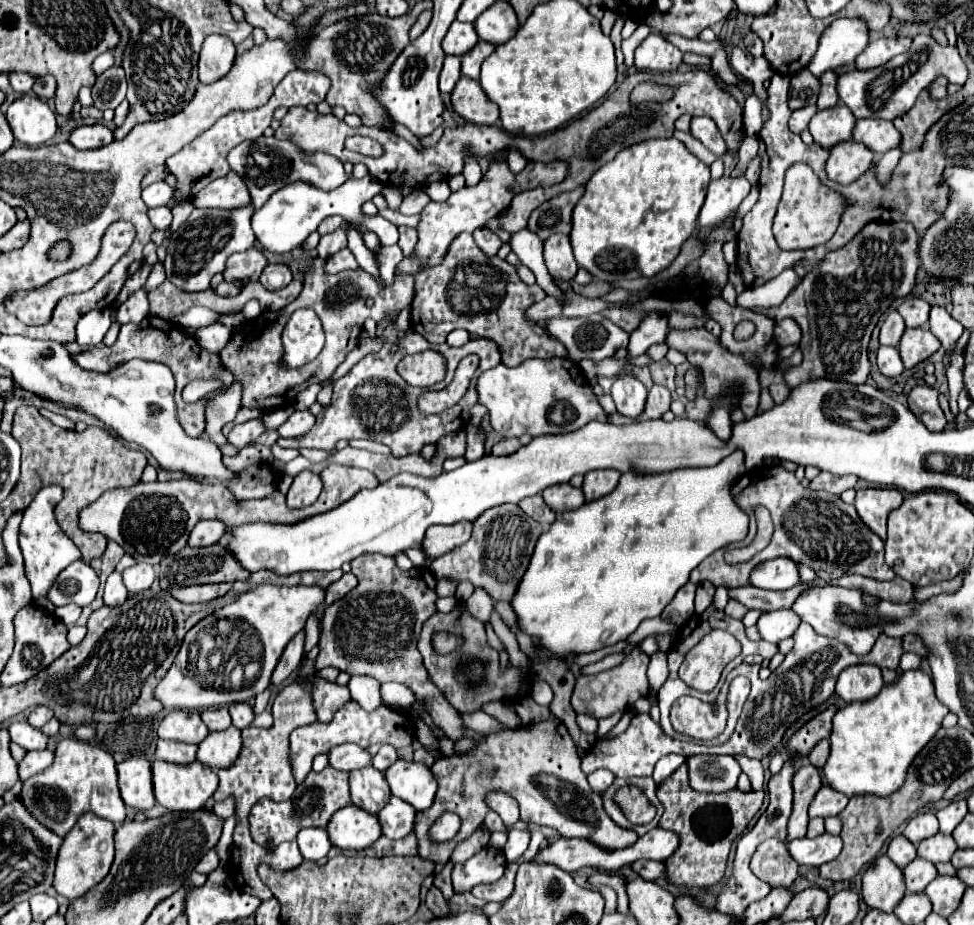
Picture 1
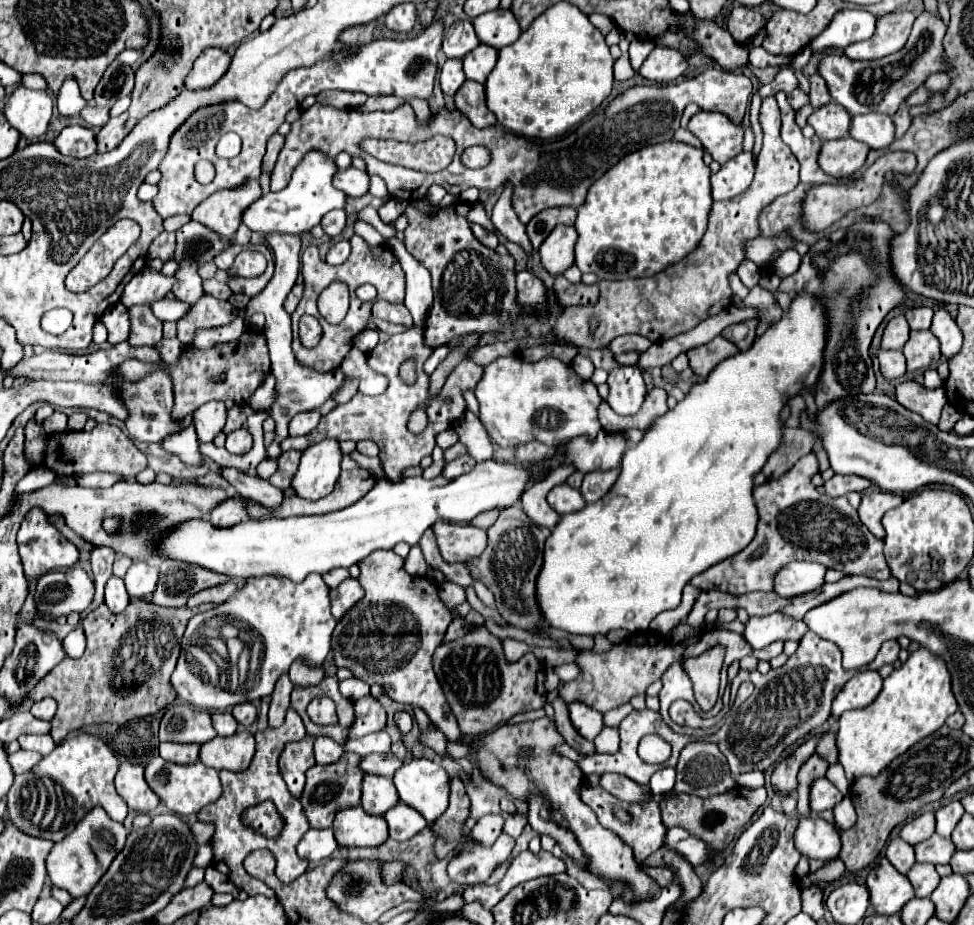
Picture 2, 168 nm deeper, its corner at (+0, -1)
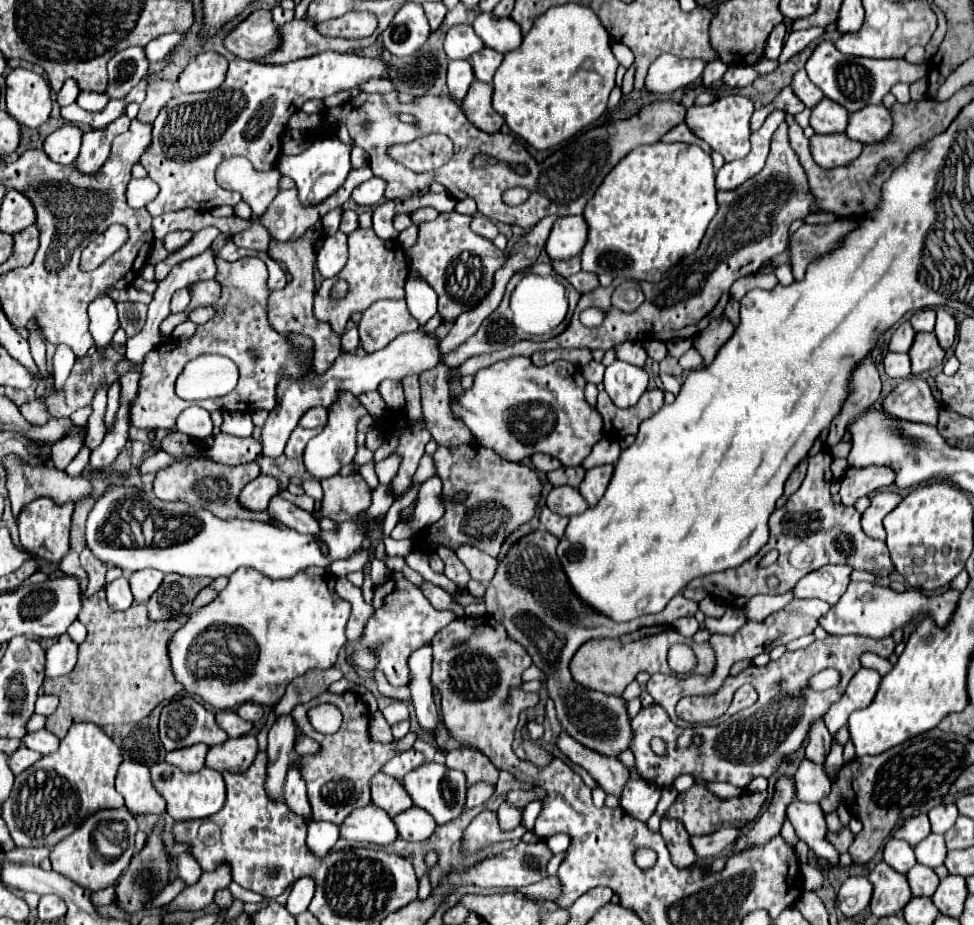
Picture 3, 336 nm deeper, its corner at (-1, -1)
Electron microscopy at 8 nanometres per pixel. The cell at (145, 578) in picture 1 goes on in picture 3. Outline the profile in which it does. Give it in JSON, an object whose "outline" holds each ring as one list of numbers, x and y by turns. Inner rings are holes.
{"outline":[[144,568,140,572,132,572,130,574,130,588,132,588,134,600,136,602,148,602,148,598,162,584,162,578,164,578,164,574,156,572,152,568]]}

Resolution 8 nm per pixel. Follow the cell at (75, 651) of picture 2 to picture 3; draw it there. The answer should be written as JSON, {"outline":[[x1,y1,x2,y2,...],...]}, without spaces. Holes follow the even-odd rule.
{"outline":[[66,634,56,640,46,650,46,676,64,676,68,674,78,660,78,644]]}

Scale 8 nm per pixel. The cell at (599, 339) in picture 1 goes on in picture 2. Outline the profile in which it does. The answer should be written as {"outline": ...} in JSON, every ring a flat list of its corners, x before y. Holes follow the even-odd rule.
{"outline":[[625,334,625,336,619,336,613,340,613,344,609,346,609,352,613,354,623,354,623,352,645,352,653,342,645,336,639,336,639,334]]}

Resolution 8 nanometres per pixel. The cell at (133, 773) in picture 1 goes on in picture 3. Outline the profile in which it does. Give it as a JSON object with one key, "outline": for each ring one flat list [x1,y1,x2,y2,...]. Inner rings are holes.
{"outline":[[122,762,116,776,116,790,124,796,126,808,134,814,164,814,166,802,154,790,148,766,138,762]]}

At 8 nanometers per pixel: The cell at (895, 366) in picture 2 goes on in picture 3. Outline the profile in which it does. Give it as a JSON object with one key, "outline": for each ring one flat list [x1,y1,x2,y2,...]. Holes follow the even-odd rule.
{"outline":[[888,352,884,356,884,370,890,378,904,380,910,376,910,358,908,354,898,354,898,352]]}

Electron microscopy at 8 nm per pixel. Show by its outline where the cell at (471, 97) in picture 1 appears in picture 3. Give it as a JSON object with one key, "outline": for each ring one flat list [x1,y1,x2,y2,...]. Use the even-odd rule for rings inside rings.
{"outline":[[474,80,466,98,462,100,466,118,484,132,498,132,504,124,502,116,492,108,492,86]]}

